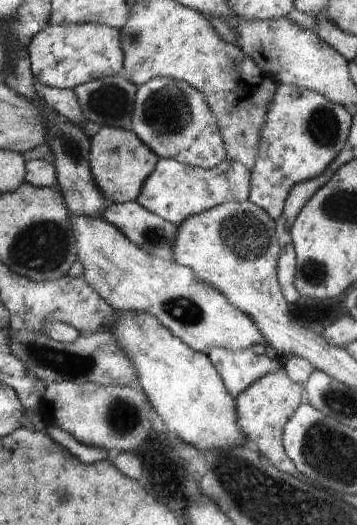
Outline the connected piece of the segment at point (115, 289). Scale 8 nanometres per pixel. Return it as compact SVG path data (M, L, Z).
M77 214L71 217L79 247L77 260L83 264L83 278L117 313L120 310L137 314L149 312L194 351L205 353L213 346L225 350L245 350L254 344L269 348L256 322L245 312L237 310L216 287L197 278L196 271L149 254L103 217Z

